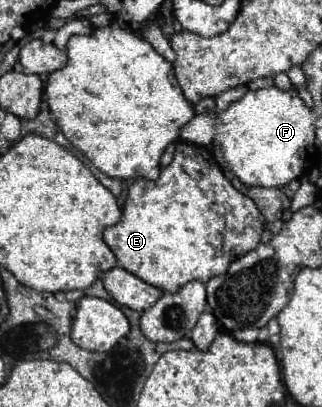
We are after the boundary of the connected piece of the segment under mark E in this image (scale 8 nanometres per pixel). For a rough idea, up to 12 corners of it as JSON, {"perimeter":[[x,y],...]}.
{"perimeter":[[179,141],[103,239],[161,291],[223,275],[265,219]]}

